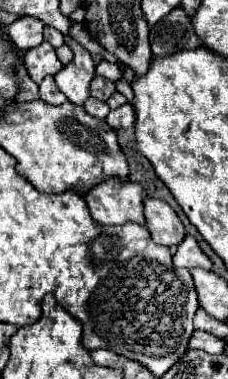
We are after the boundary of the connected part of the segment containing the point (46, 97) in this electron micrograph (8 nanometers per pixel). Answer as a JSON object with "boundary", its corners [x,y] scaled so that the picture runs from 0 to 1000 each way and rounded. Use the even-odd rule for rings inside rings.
{"boundary":[[[211,201],[175,216],[175,259],[211,274],[237,274],[237,280],[263,280],[263,274],[289,269],[289,253],[246,232],[228,201]]]}

